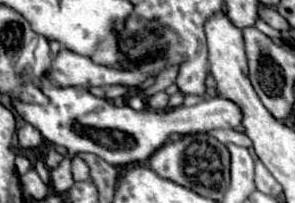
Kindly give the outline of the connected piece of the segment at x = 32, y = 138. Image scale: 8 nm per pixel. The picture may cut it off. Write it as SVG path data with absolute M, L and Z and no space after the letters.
M24 124L18 130L18 140L20 140L20 146L24 146L24 148L36 148L36 146L42 144L42 136L30 124Z

